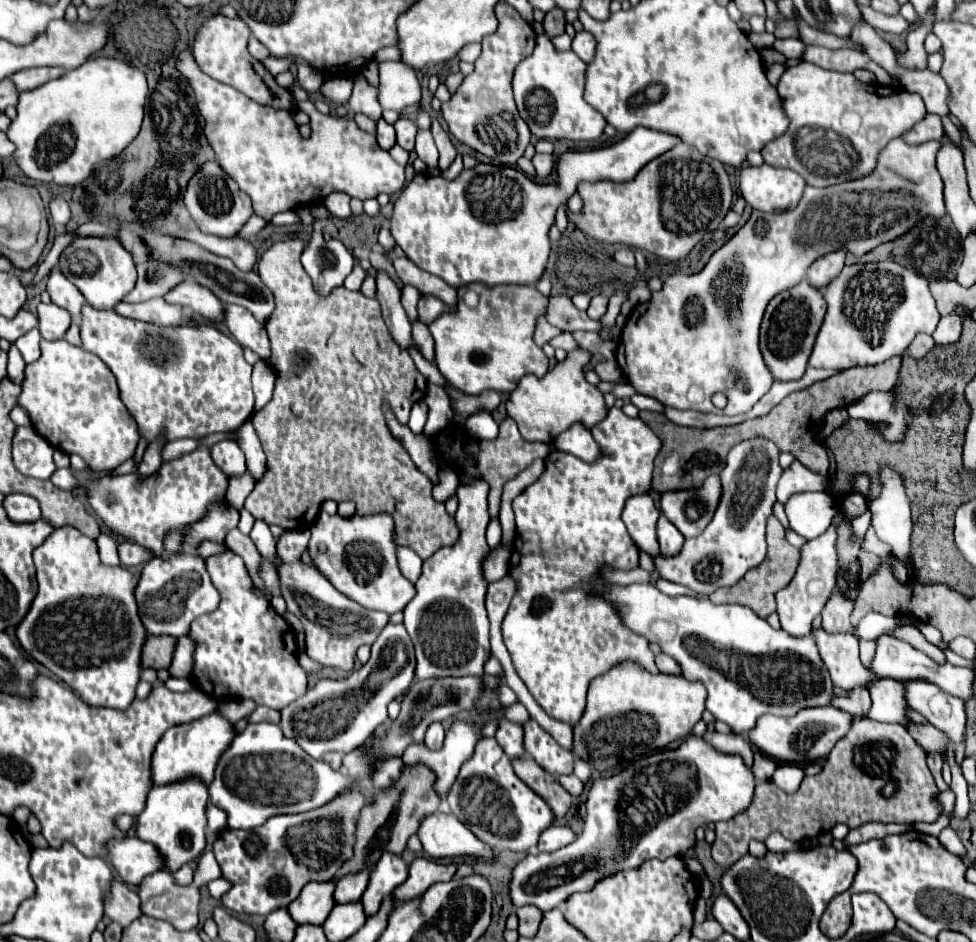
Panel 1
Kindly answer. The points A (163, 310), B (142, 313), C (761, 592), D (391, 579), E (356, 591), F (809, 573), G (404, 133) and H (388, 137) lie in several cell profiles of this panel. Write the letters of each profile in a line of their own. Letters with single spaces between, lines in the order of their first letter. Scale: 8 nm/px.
A B
C
D E
F
G
H

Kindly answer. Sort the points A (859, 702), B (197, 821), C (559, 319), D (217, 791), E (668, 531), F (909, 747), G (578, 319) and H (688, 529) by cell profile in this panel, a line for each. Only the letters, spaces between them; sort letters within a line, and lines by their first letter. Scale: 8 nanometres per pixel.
A
B
C G
D
E
F
H

